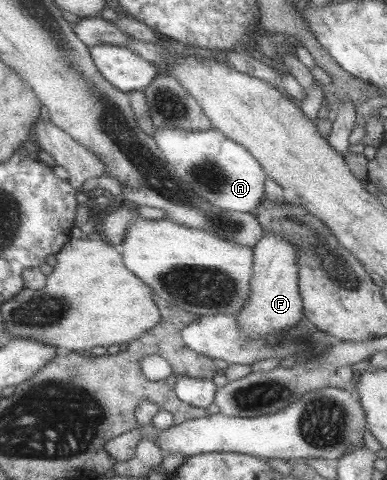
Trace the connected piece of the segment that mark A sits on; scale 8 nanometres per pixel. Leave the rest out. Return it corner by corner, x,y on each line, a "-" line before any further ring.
157,127
153,137
182,180
212,204
224,210
249,213
262,202
269,175
262,163
240,142
214,128
191,131

